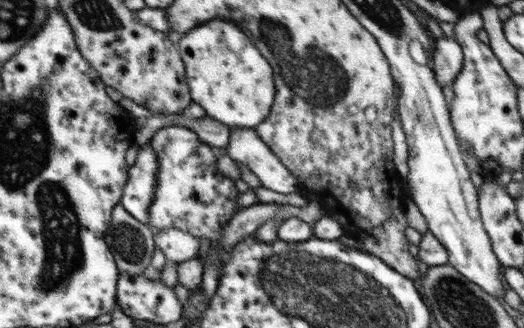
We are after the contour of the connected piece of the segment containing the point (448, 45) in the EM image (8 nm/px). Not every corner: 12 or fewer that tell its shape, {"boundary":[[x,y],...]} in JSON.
{"boundary":[[438,20],[435,40],[434,73],[450,87],[463,66],[455,24]]}

